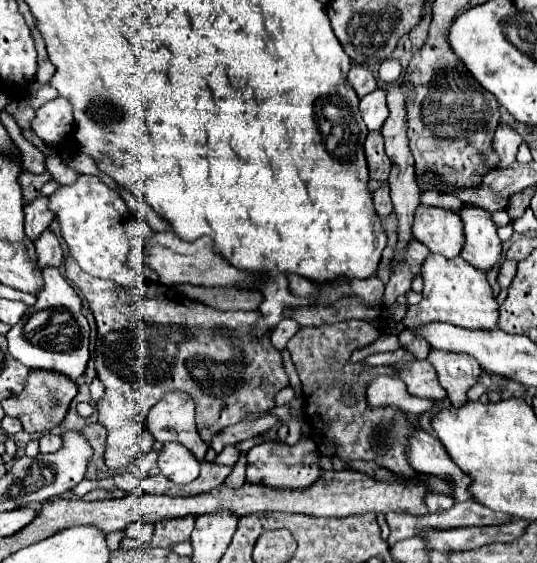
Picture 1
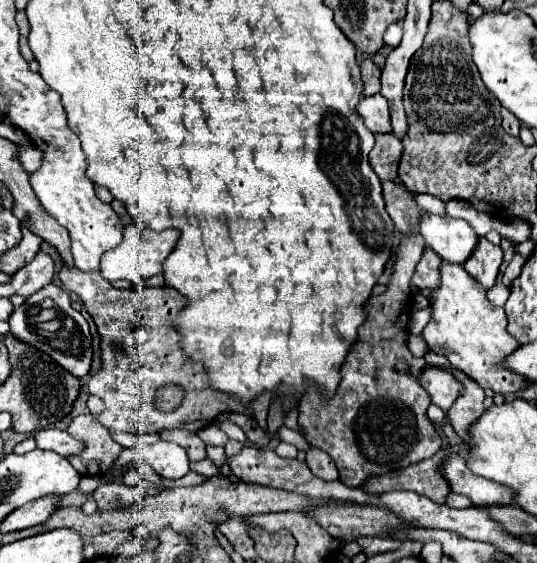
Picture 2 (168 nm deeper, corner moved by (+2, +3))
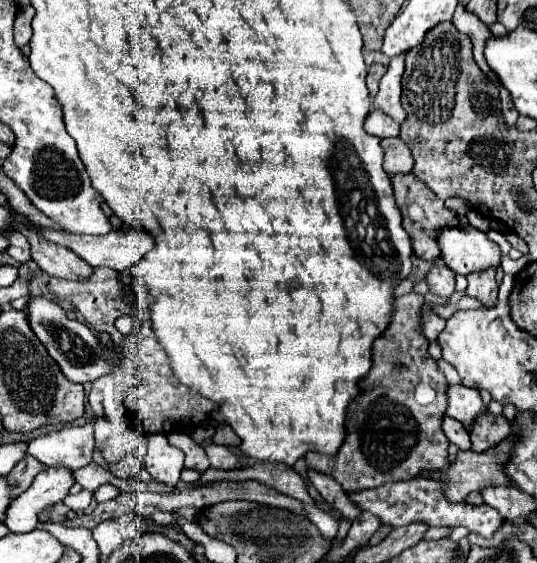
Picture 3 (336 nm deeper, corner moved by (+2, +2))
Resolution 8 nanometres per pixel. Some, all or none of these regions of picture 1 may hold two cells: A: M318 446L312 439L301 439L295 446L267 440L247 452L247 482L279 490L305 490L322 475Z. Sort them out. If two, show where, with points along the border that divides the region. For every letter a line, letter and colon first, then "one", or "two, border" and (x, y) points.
A: one

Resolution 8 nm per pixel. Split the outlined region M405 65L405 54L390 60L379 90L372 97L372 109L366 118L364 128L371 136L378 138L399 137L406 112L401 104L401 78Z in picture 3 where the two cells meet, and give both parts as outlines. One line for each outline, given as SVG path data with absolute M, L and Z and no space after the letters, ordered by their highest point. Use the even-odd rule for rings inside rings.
M405 54L390 60L384 76L380 79L379 90L372 97L372 108L387 114L395 122L402 125L406 112L401 104L401 78L405 65Z
M372 108L370 114L368 114L366 118L364 128L371 136L383 139L399 137L401 124L392 120L387 114L383 114Z

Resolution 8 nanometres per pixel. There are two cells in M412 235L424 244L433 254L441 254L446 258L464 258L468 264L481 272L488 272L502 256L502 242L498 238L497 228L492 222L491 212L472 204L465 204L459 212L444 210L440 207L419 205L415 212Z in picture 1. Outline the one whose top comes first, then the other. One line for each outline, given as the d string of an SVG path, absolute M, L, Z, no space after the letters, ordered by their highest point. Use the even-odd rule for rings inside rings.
M421 204L415 212L412 235L431 253L446 258L459 256L465 243L464 223L459 212Z
M465 204L460 210L464 223L465 243L460 257L481 272L488 272L502 256L502 242L492 222L491 212L472 204Z

